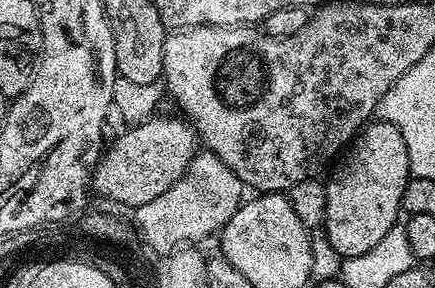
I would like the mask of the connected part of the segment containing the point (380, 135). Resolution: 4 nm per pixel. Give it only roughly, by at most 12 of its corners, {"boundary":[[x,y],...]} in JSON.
{"boundary":[[383,118],[326,180],[322,232],[337,257],[397,227],[406,138]]}

